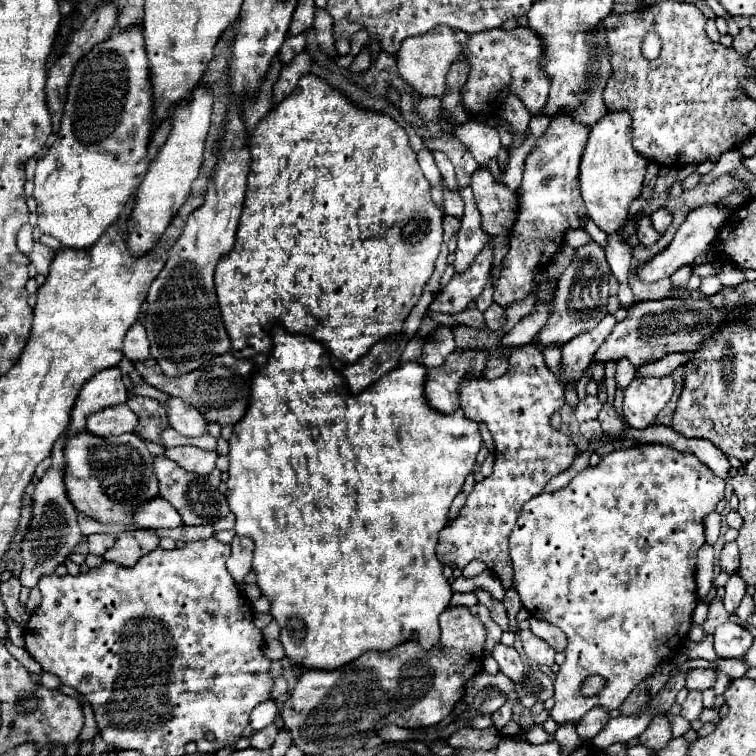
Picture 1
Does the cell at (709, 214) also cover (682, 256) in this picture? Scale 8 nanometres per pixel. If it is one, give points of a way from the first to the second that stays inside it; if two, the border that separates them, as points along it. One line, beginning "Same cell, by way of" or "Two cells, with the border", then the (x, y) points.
Same cell, by way of (698, 235)

